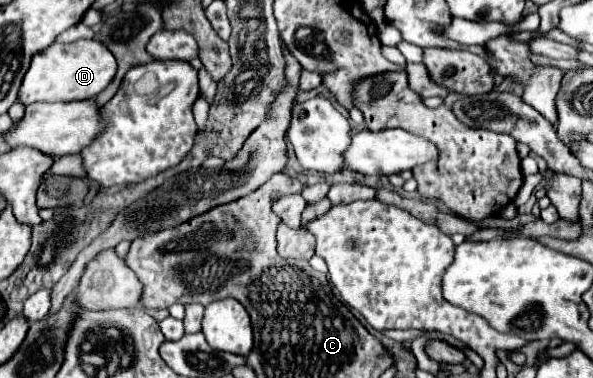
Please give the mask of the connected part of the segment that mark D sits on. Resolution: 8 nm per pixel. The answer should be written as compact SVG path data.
M77 40L73 44L53 42L49 48L37 52L23 78L19 90L19 102L29 106L33 102L69 102L95 98L109 86L117 72L113 54L99 40Z

